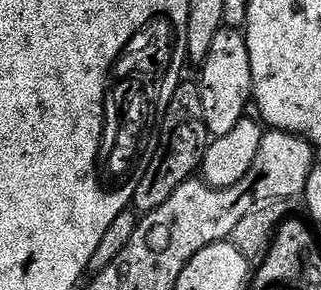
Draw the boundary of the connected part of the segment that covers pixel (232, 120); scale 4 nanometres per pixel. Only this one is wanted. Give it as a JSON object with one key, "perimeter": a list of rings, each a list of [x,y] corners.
{"perimeter":[[[223,28],[212,38],[212,50],[200,66],[200,102],[204,106],[204,122],[211,137],[229,134],[247,115],[251,107],[254,87],[252,86],[252,62],[248,58],[245,35],[237,28]]]}

